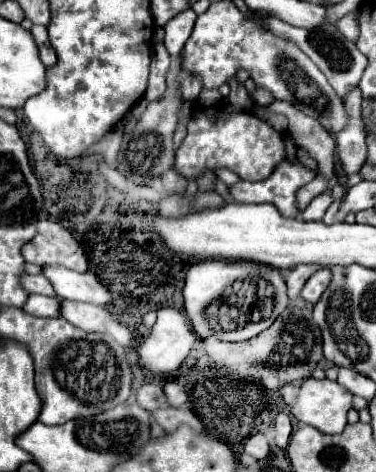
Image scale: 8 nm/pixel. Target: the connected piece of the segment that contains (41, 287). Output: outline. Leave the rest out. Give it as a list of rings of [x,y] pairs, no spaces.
[[[25,274],[23,276],[23,288],[29,290],[31,294],[45,294],[45,296],[55,296],[55,290],[53,290],[53,284],[47,282],[45,276],[31,276],[31,274]]]

